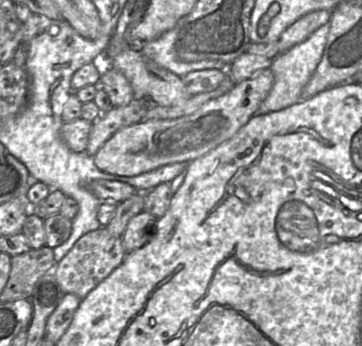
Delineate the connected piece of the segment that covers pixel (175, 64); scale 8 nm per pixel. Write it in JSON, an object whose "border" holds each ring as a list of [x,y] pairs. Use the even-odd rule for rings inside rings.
{"border":[[[172,29],[153,41],[144,42],[141,53],[158,66],[180,77],[193,71],[206,69],[225,70],[229,67],[228,64],[219,60],[181,61],[175,48],[178,34],[176,29]]]}

